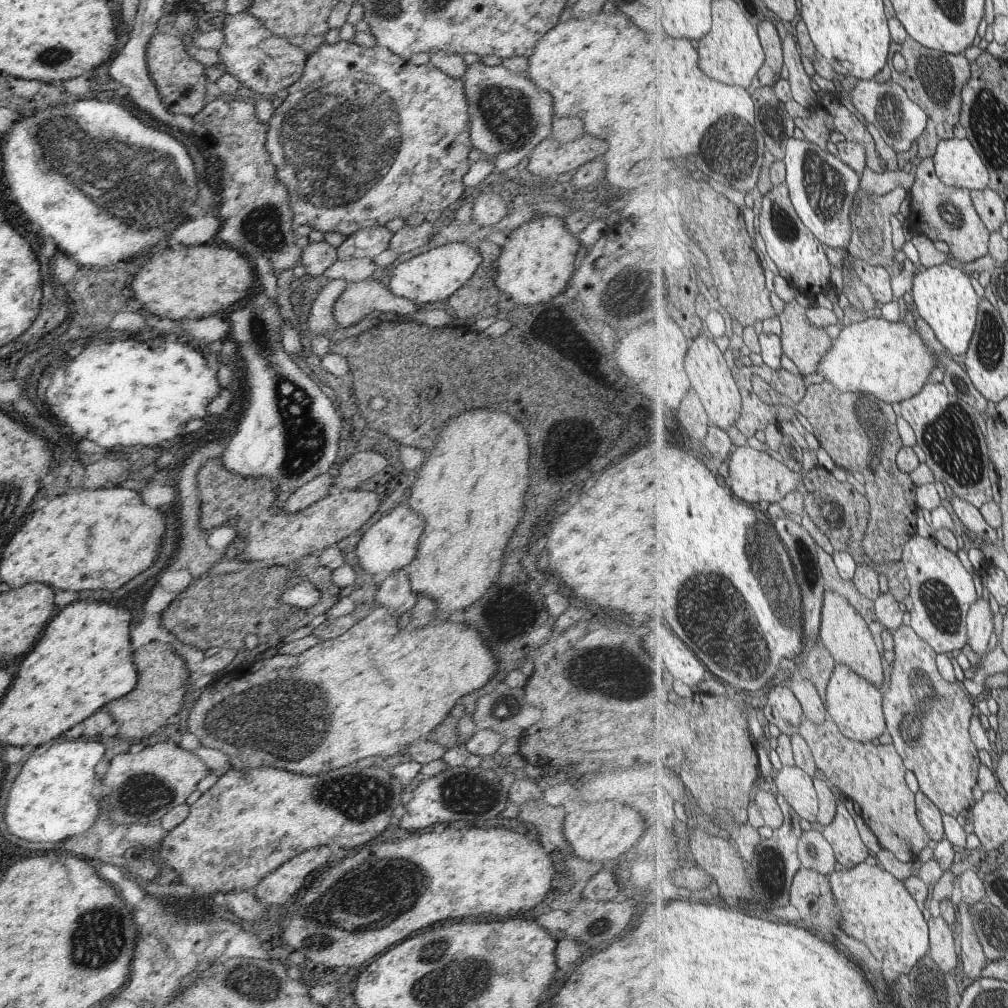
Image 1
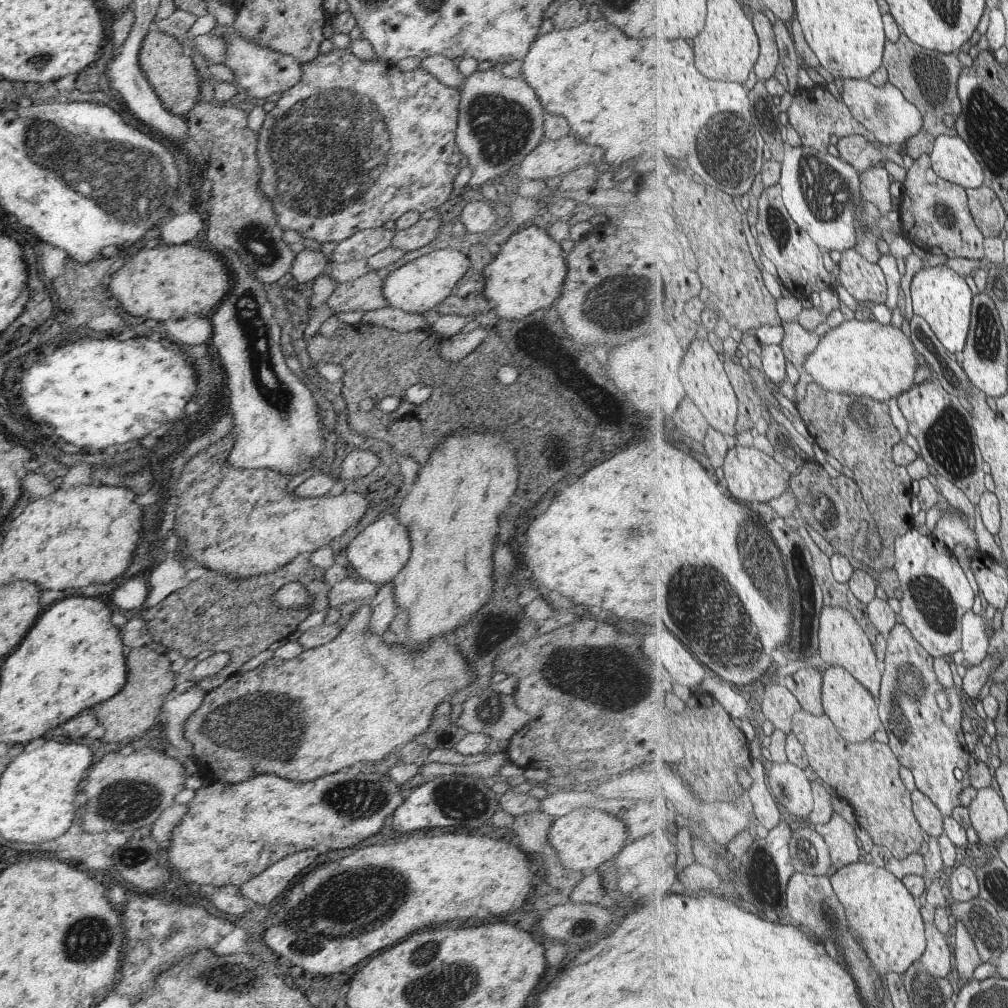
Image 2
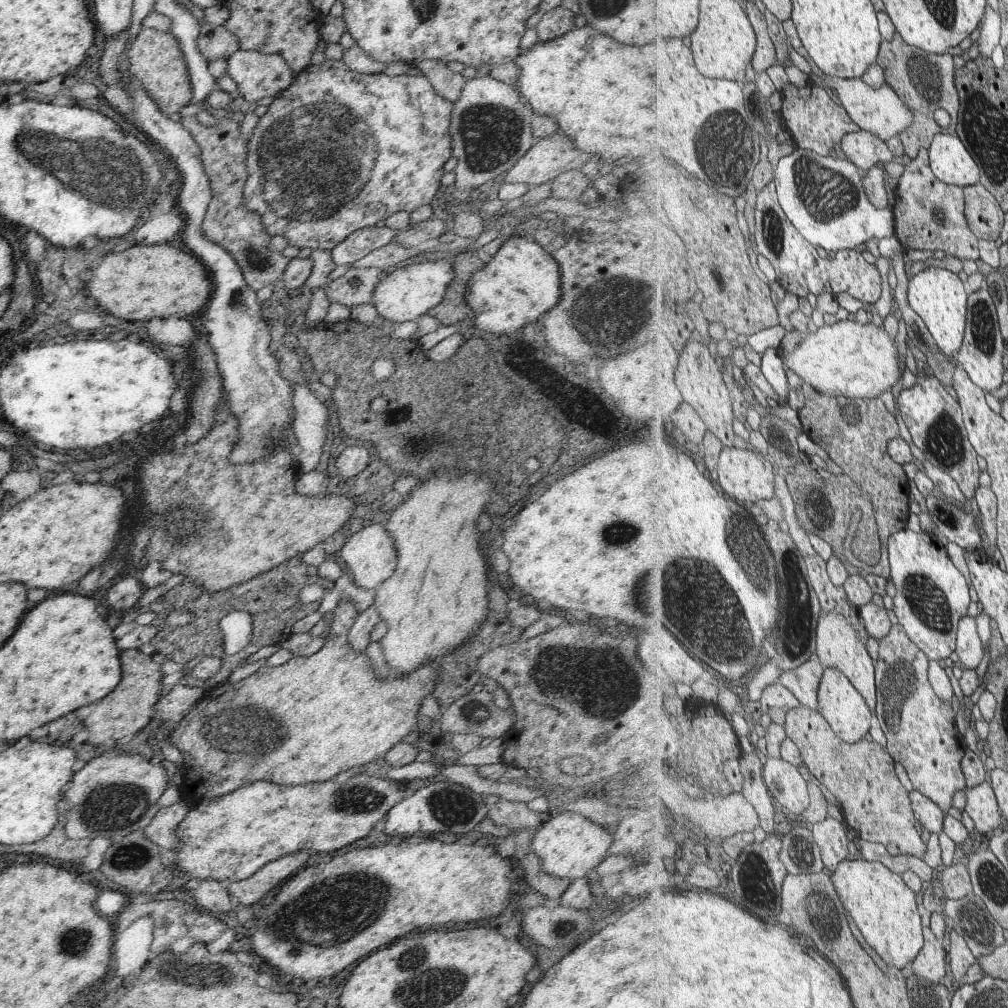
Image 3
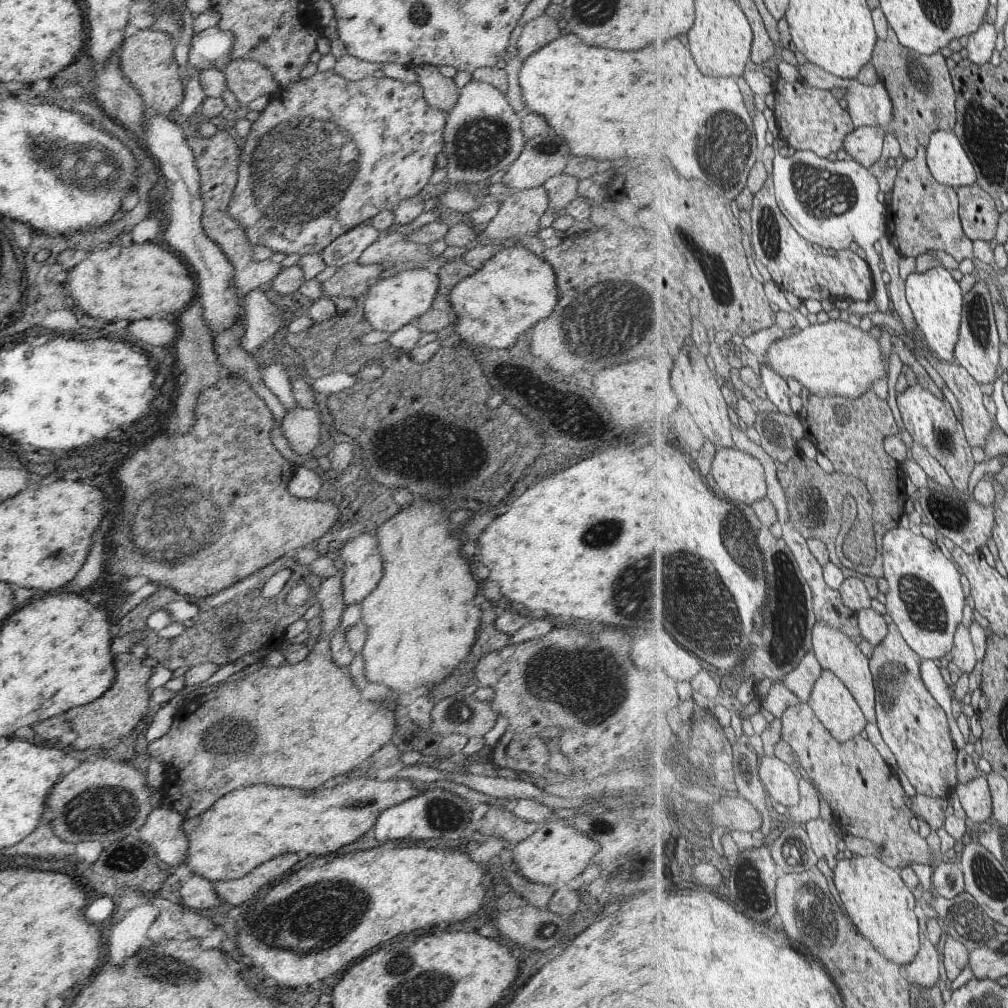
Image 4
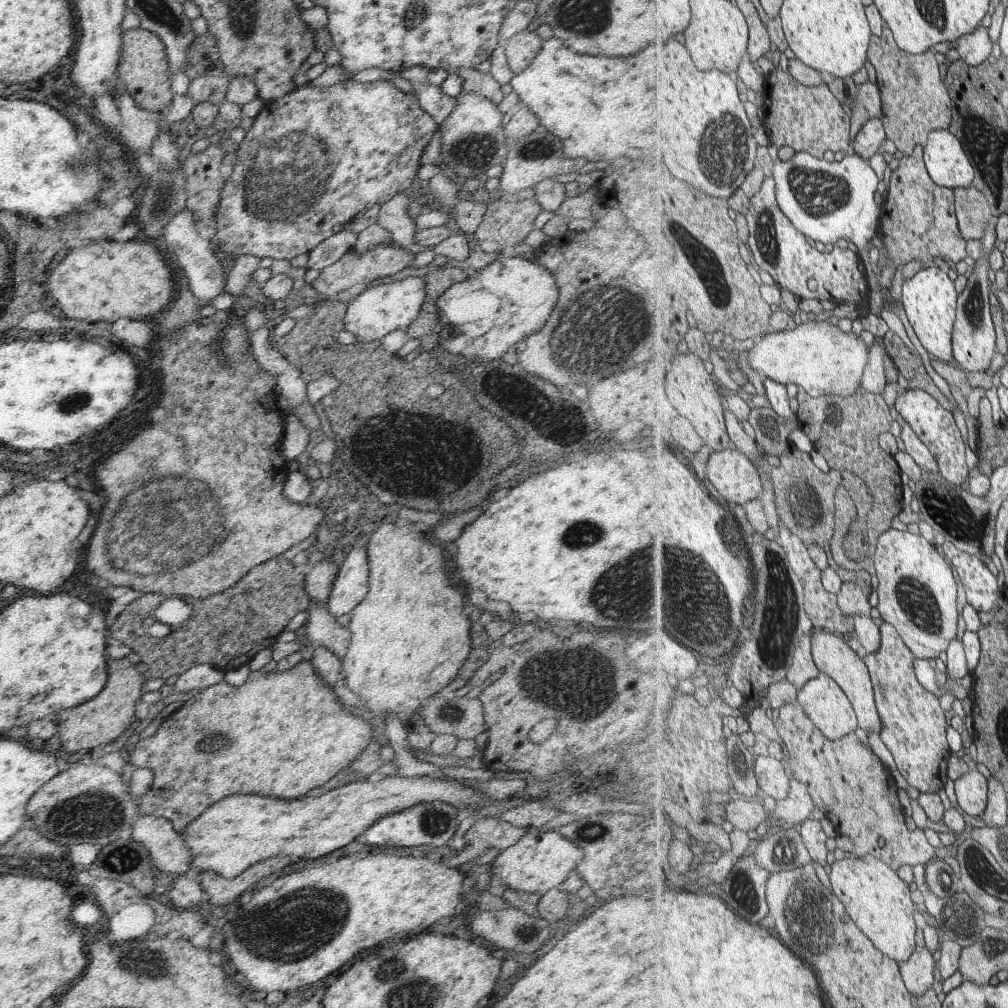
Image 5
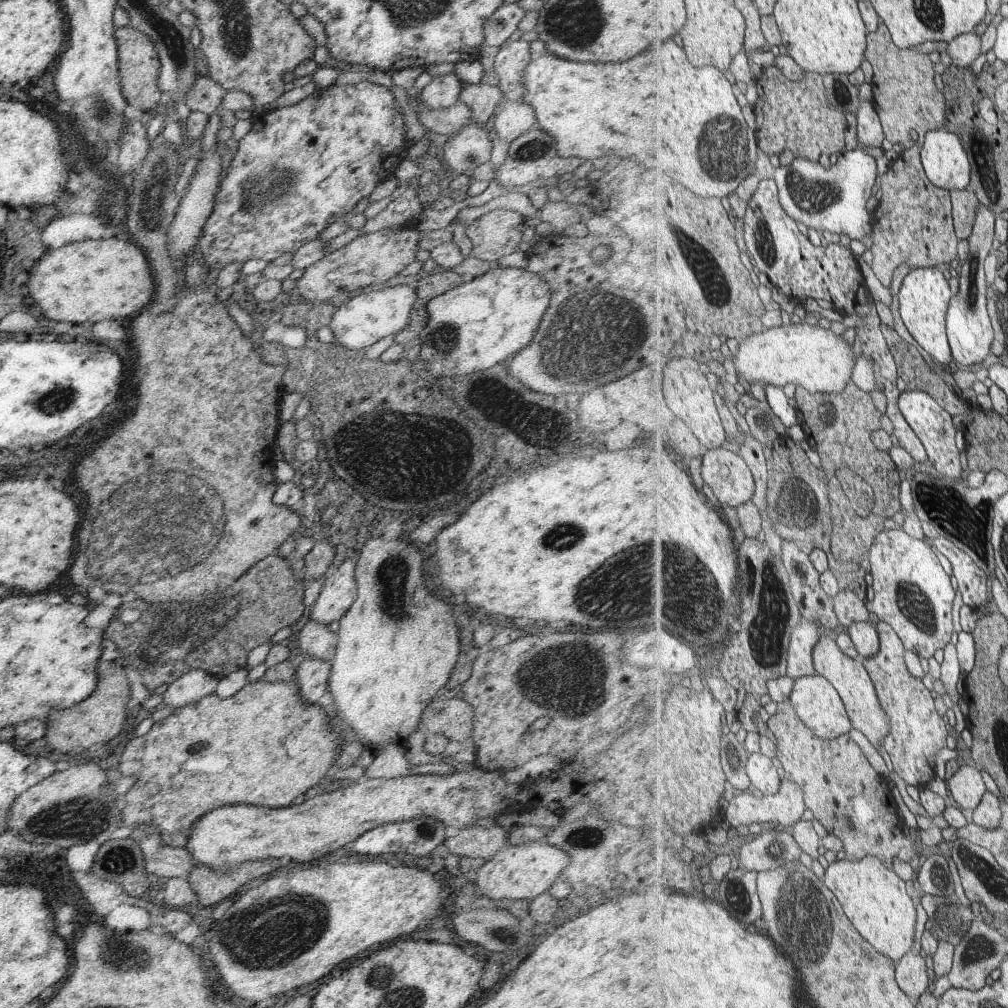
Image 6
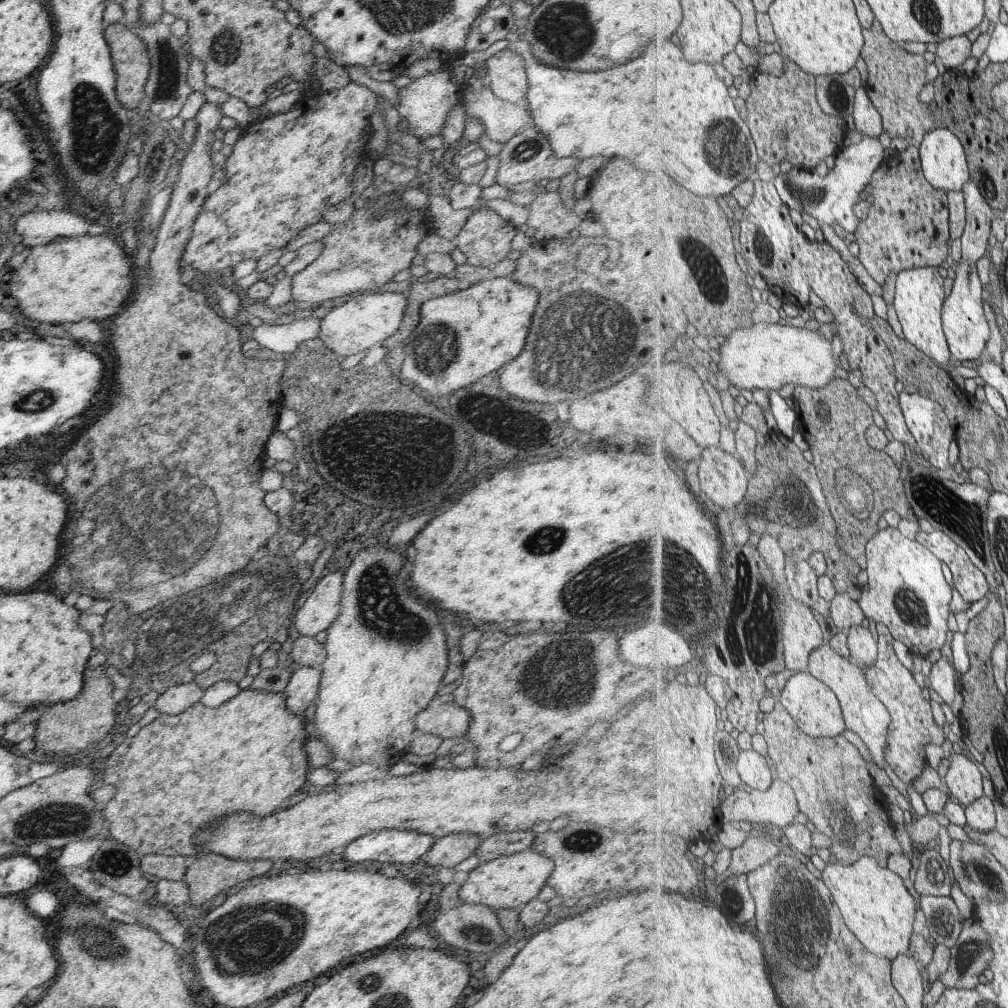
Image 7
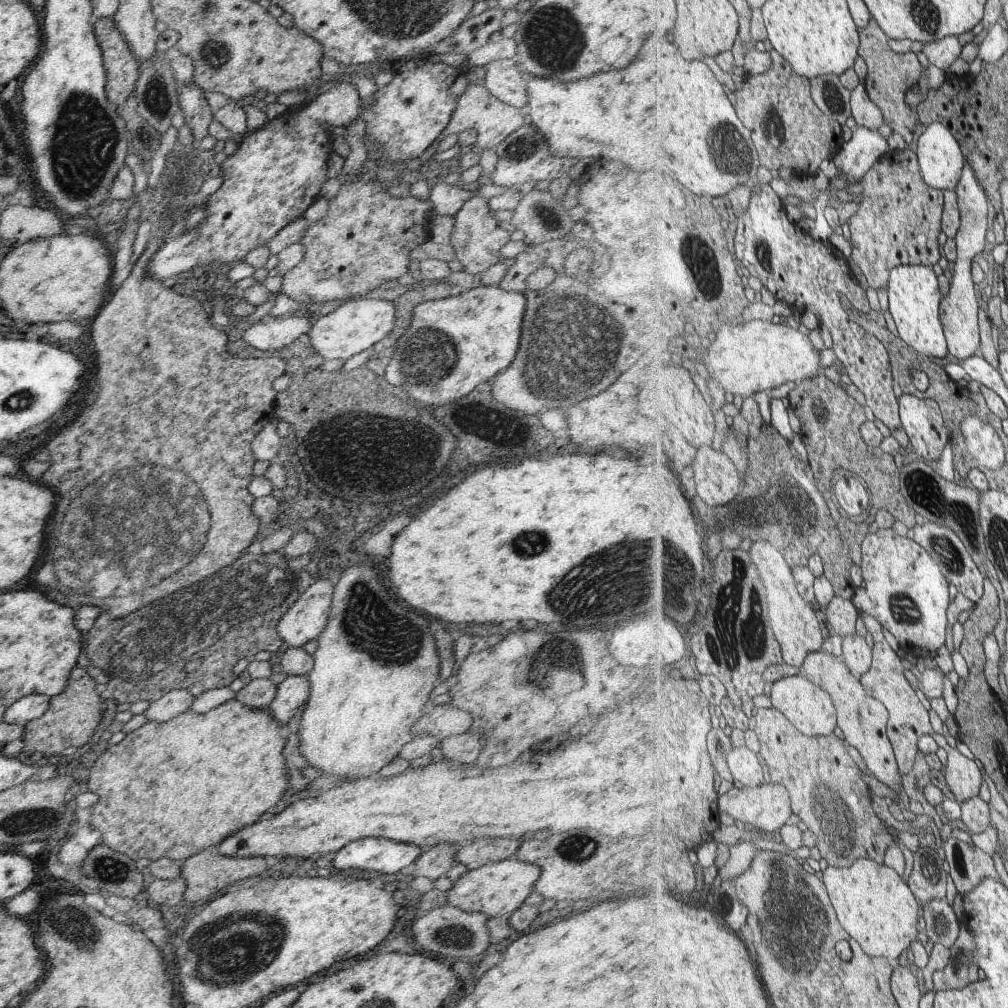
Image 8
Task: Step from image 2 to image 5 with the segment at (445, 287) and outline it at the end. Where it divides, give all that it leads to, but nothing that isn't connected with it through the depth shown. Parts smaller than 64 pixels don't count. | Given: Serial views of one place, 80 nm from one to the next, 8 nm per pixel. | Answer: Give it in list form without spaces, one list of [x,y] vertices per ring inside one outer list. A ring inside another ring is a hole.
[[[405,278],[395,280],[389,284],[377,284],[363,290],[351,302],[347,302],[347,308],[342,317],[345,332],[353,332],[357,340],[380,340],[385,335],[398,329],[404,329],[417,317],[417,312],[423,304],[425,296],[424,278]]]

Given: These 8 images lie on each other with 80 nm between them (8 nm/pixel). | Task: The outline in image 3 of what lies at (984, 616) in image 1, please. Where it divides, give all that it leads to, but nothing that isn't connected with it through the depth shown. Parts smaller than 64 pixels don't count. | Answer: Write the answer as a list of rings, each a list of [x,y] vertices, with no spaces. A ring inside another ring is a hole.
[[[965,616],[959,624],[957,634],[957,649],[955,650],[958,658],[958,665],[963,669],[977,668],[983,658],[985,658],[985,646],[981,642],[977,622],[971,616]]]

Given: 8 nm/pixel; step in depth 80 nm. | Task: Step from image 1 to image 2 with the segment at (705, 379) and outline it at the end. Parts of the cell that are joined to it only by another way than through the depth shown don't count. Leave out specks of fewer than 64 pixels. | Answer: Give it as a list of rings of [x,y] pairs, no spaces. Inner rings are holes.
[[[702,335],[695,337],[686,347],[686,354],[680,368],[680,378],[686,396],[695,402],[697,408],[707,418],[710,427],[730,438],[730,443],[732,443],[735,437],[737,414],[739,414],[739,398],[735,394],[732,381],[727,376],[721,356],[715,352],[715,348],[711,346],[709,340],[706,340]]]

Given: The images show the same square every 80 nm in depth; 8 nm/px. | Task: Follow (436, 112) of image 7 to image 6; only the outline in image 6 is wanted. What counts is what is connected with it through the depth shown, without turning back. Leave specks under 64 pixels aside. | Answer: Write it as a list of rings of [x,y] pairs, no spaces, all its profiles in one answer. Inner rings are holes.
[[[454,75],[437,76],[420,93],[422,102],[431,109],[444,109],[459,97],[462,85]]]

